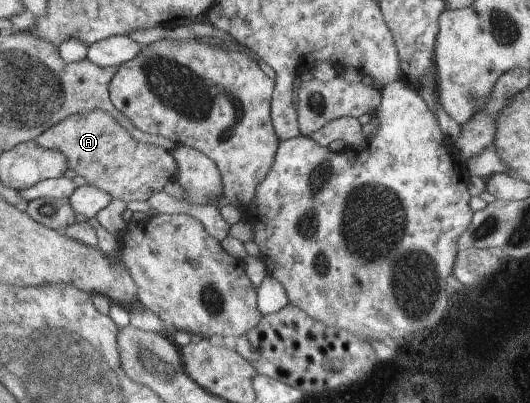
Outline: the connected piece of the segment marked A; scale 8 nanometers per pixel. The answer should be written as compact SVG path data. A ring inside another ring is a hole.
M98 108L89 114L70 116L38 136L36 141L45 148L62 150L69 161L69 168L85 178L90 186L98 186L113 198L130 202L148 202L149 199L165 189L165 185L177 178L177 161L166 148L158 144L137 141L130 132L116 120L112 114Z

